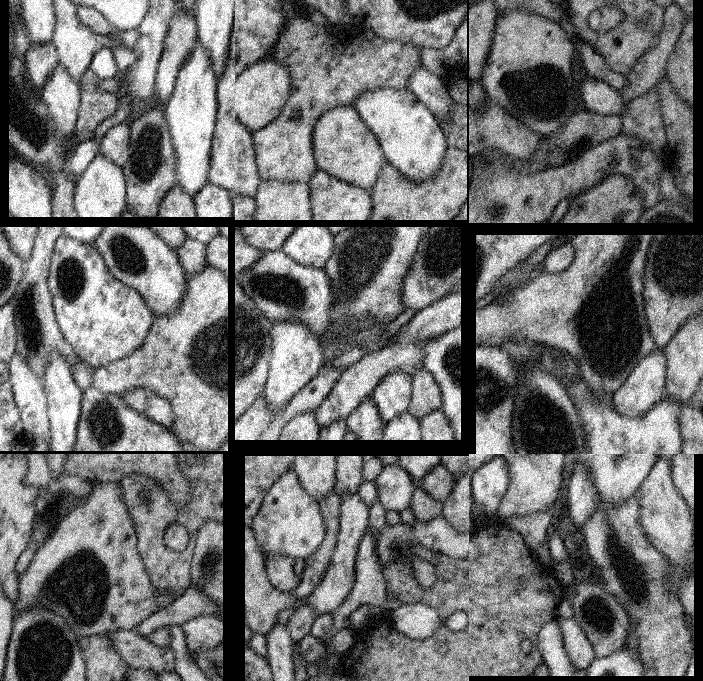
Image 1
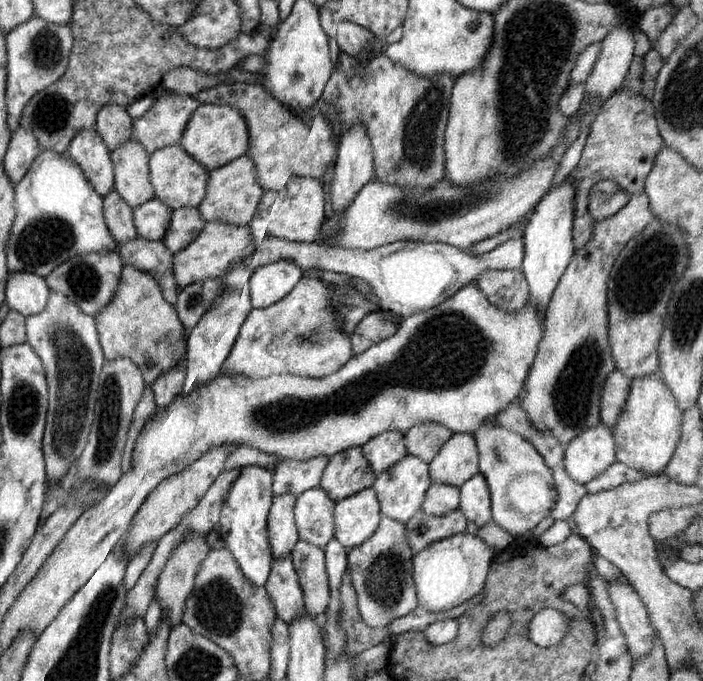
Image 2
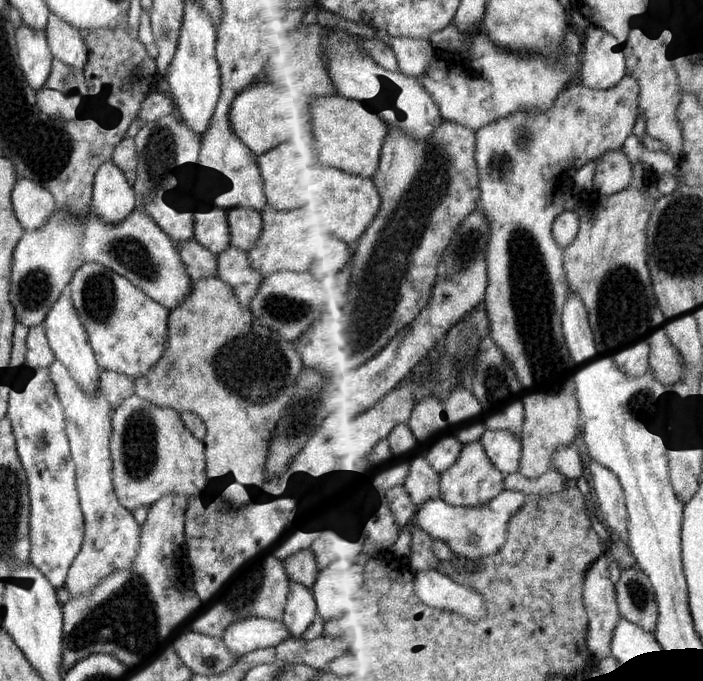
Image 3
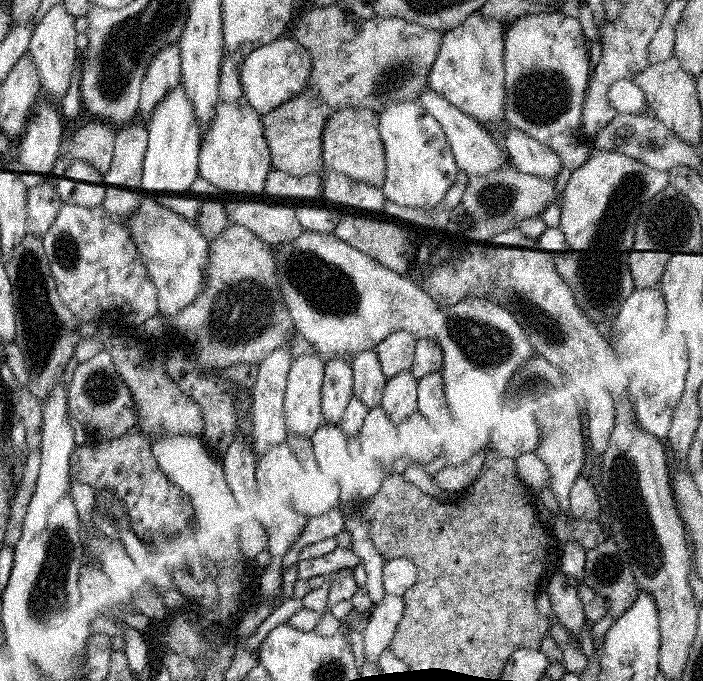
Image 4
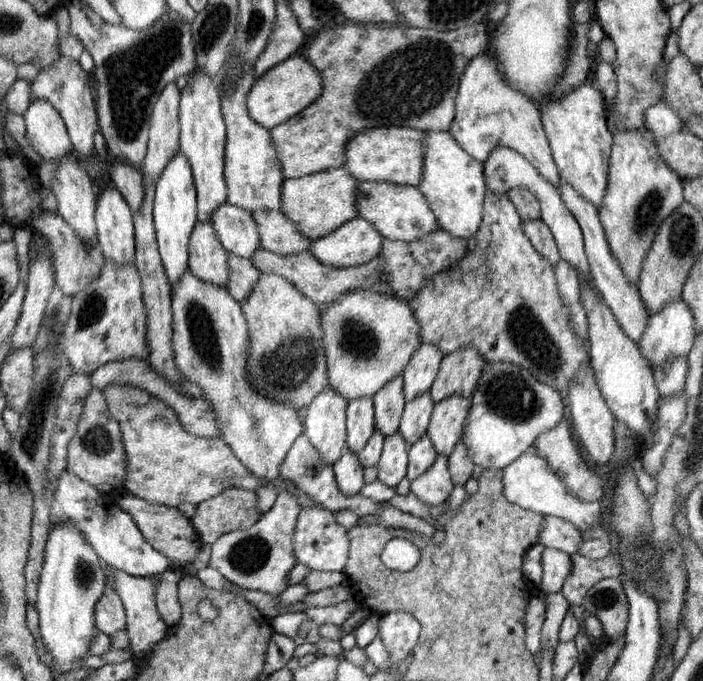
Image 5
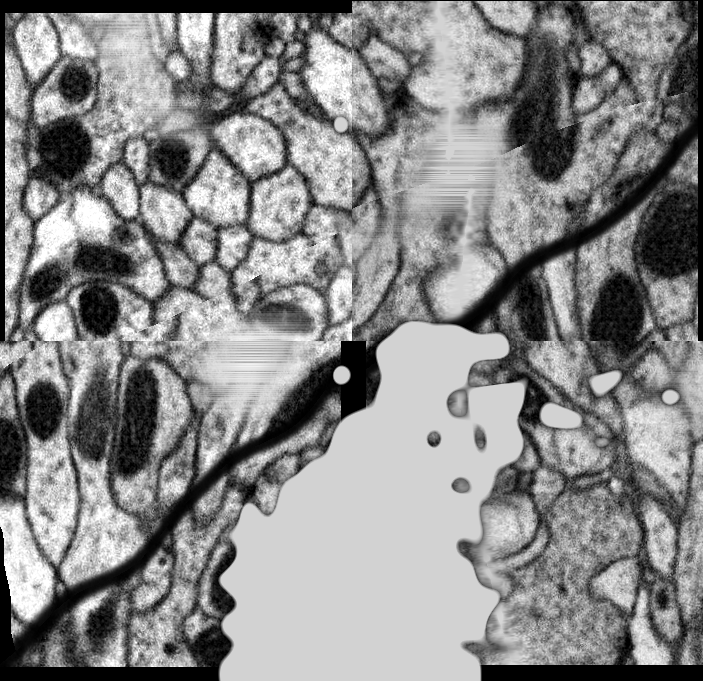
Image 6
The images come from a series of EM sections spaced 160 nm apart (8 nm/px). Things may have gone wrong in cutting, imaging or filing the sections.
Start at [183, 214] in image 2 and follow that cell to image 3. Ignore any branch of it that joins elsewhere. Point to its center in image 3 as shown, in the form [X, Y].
[246, 227]

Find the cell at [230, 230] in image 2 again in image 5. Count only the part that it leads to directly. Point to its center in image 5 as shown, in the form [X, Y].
[317, 202]

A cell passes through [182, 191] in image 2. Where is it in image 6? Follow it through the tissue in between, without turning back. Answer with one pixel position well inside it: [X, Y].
[219, 194]

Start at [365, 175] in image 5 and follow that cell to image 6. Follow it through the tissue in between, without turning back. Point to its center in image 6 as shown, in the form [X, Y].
[340, 173]

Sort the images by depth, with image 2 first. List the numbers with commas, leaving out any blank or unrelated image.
2, 6, 3, 1, 4, 5

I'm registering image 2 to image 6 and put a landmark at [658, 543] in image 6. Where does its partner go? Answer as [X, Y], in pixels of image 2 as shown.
[616, 579]

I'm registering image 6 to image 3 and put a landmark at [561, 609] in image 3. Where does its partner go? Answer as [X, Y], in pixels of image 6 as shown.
[587, 599]

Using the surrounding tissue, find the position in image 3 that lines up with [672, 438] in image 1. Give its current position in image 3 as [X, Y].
[683, 382]

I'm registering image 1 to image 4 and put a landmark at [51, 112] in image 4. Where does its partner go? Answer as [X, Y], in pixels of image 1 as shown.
[69, 128]

